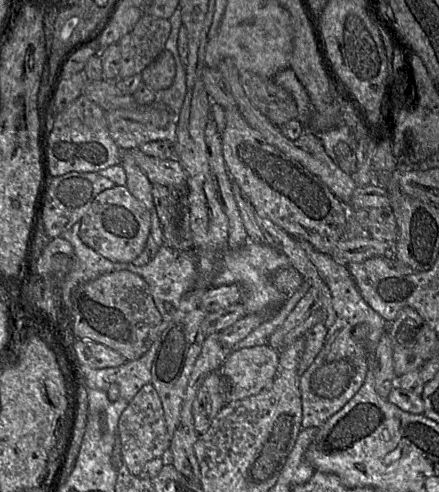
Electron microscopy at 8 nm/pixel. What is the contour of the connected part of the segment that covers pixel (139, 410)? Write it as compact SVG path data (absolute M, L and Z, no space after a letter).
M152 385L143 386L128 402L119 418L117 435L122 461L134 476L139 475L148 461L167 456L173 434L168 432L161 400Z

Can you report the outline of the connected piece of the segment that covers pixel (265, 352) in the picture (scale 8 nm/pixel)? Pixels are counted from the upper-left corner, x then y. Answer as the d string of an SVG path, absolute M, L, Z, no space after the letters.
M267 344L227 351L218 369L228 383L227 403L258 394L270 386L278 365L278 351Z

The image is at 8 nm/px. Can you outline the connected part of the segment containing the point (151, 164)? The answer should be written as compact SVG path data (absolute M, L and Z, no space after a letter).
M139 148L122 150L121 154L131 156L152 184L177 187L186 180L186 174L176 158L152 157L144 154Z

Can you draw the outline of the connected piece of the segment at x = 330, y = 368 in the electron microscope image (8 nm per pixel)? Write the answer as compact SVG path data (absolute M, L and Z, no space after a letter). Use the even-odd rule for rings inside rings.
M305 249L305 252L330 291L336 319L334 324L327 328L323 346L313 363L298 377L302 429L322 426L358 392L369 370L369 357L375 360L376 347L388 325L388 322L365 302L344 264L332 255L326 255L316 249ZM358 324L366 324L369 329L364 343L356 342L352 336L352 331Z

